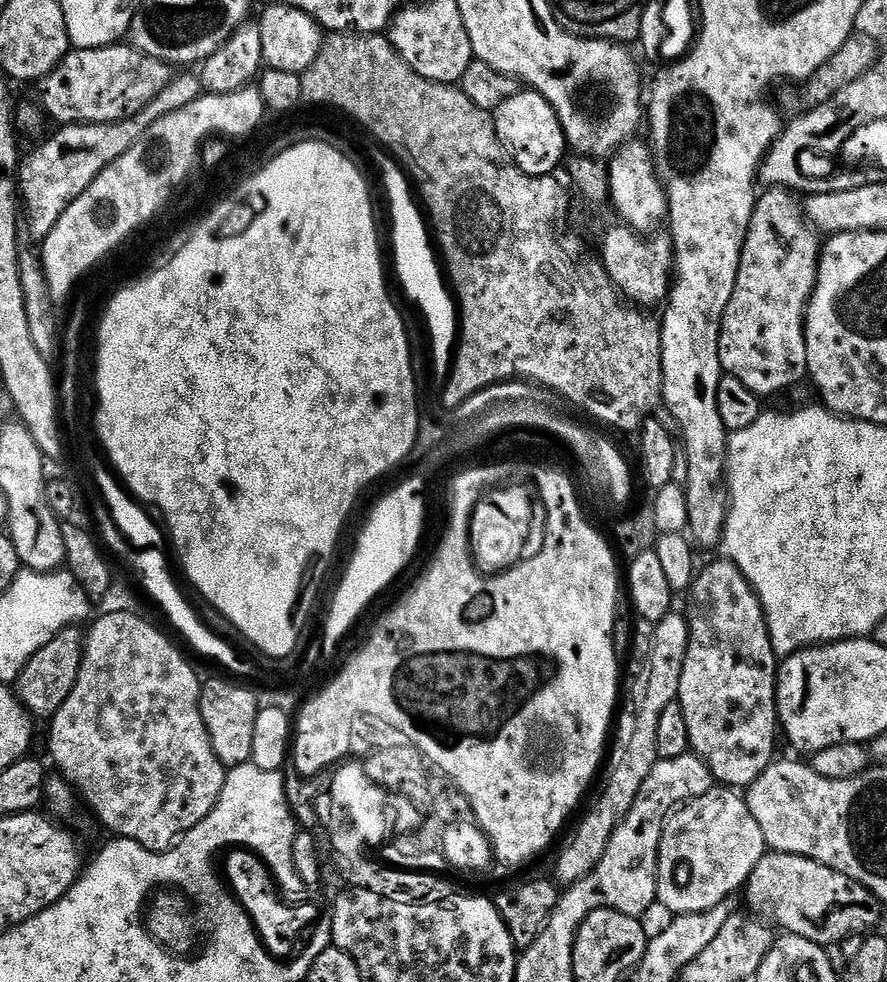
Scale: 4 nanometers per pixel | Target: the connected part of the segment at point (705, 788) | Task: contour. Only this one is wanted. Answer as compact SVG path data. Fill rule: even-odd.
M686 752L668 760L657 760L627 818L611 835L602 861L588 879L580 881L580 894L573 896L569 908L573 912L591 913L596 909L612 909L641 919L658 892L660 846L665 824L685 804L704 796L715 786L716 781L708 764L695 753Z

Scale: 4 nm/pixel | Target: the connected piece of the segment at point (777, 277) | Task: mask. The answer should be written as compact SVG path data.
M772 186L767 191L765 196L763 193L757 199L740 255L734 294L726 306L720 327L721 369L727 375L738 378L761 398L784 392L791 384L809 375L806 317L816 290L816 280L820 276L822 255L822 240L816 237L817 229L806 219L802 204L792 197L795 195L784 186Z

